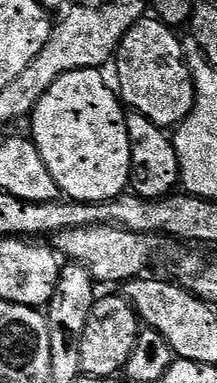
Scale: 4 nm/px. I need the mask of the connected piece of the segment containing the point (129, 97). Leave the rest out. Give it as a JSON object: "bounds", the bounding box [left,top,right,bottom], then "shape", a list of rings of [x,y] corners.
{"bounds":[118,18,196,130],"shape":[[[144,18],[135,25],[134,32],[140,35],[140,65],[136,68],[136,80],[124,80],[118,87],[118,95],[132,112],[141,112],[154,126],[172,130],[179,126],[196,105],[196,84],[192,81],[192,71],[184,57],[184,44],[175,36],[173,29],[159,18]]]}

